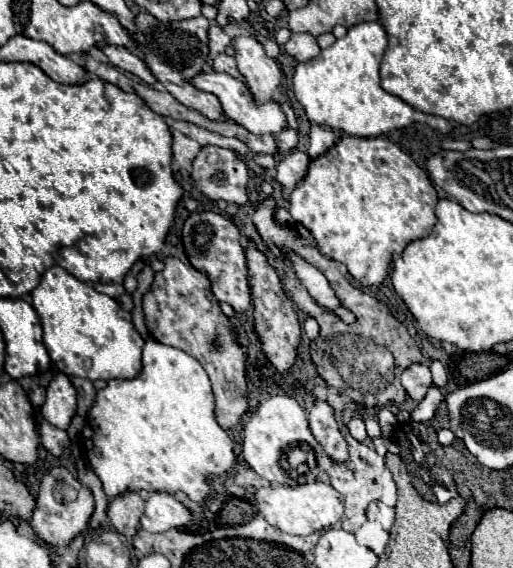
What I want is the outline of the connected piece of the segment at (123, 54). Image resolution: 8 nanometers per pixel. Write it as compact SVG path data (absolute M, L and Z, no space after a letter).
M105 44L101 46L101 52L109 58L109 62L115 66L115 68L121 68L121 70L127 70L135 76L139 76L141 80L145 80L147 84L155 84L155 76L149 72L149 68L145 66L143 60L139 60L135 54L131 54L127 48L123 46L113 46L113 44Z

